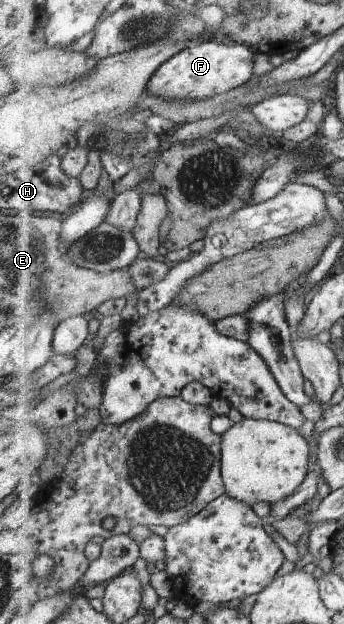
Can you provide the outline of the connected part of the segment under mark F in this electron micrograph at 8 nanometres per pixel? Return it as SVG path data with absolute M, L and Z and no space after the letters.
M212 38L190 46L163 63L151 77L147 91L167 100L205 100L246 85L254 75L255 51L246 44L222 45Z

